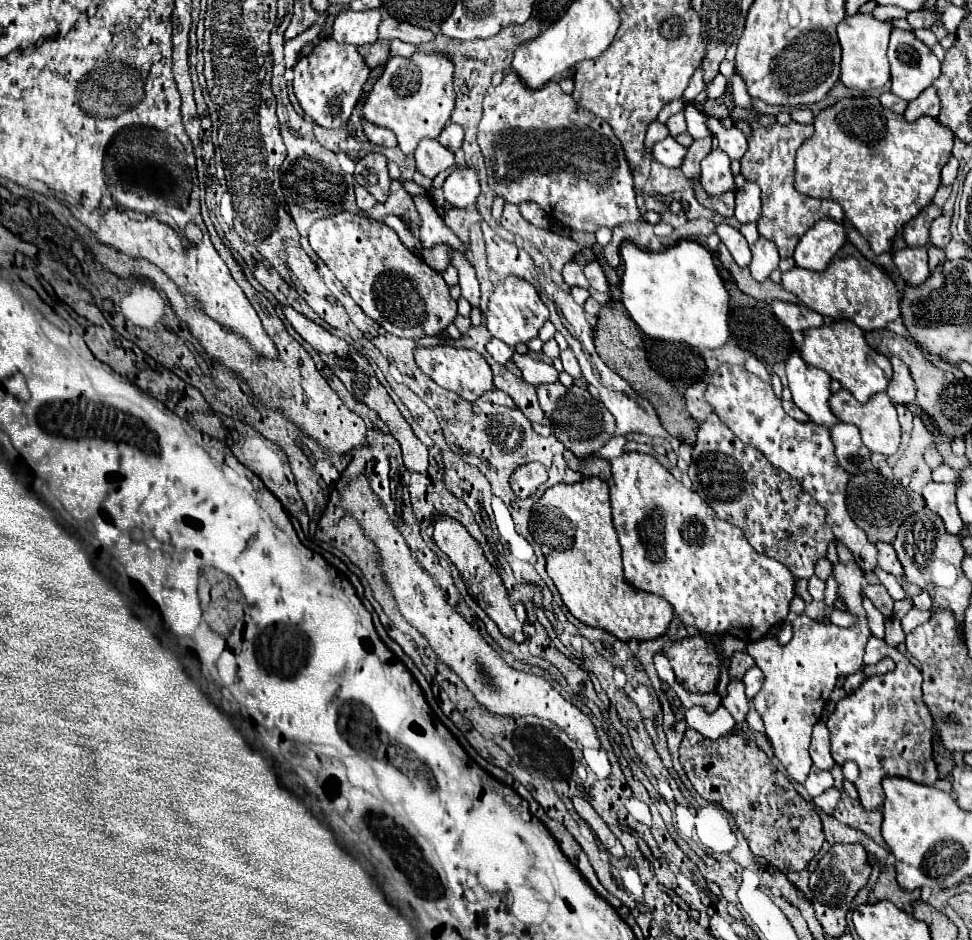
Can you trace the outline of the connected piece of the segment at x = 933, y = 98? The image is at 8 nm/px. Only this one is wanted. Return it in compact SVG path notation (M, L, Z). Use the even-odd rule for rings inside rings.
M929 87L925 95L919 95L917 99L913 99L913 103L909 103L905 111L907 121L915 121L921 115L931 115L931 117L939 115L939 97L937 97L935 87Z

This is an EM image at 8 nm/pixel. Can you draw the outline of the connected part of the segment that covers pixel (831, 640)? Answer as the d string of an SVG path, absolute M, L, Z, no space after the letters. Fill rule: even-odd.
M835 563L833 577L839 583L841 601L847 605L847 609L857 609L857 613L853 611L853 615L857 615L855 625L843 629L799 615L793 619L793 639L787 645L779 645L775 637L749 643L749 653L765 675L765 683L753 699L753 707L759 711L765 723L765 735L771 741L775 757L799 783L805 783L805 777L813 765L809 757L811 729L821 719L837 679L861 669L865 643L871 637L863 607L863 571L857 567L857 563Z

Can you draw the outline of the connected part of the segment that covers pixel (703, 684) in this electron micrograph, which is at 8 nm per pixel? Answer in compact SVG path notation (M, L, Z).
M687 637L665 647L665 655L679 683L693 693L707 693L717 687L721 663L703 637Z

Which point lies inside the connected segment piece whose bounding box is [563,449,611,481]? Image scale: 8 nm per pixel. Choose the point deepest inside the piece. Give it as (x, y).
(592, 466)

